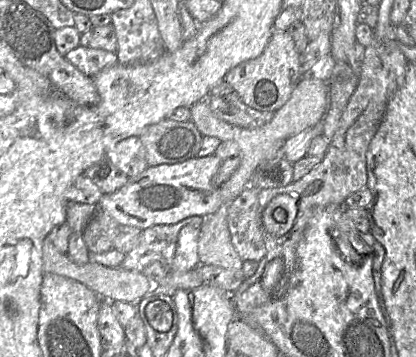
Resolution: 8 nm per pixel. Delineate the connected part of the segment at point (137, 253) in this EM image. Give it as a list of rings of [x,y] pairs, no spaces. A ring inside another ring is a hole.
[[[192,216],[176,224],[155,225],[143,230],[139,244],[125,255],[121,268],[132,272],[142,272],[153,262],[170,266],[181,230],[186,226],[201,227],[204,222],[204,217]]]

